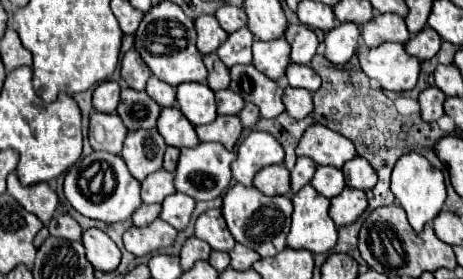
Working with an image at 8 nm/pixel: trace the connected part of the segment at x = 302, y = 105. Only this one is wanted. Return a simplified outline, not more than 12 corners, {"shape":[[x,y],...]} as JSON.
{"shape":[[285,88],[287,114],[303,120],[313,112],[309,90]]}

